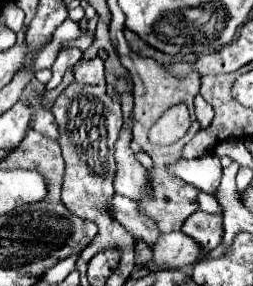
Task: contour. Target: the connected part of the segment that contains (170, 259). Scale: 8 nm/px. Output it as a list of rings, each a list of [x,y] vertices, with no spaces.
[[[182,231],[164,233],[152,245],[152,263],[158,269],[182,269],[198,261],[198,245]]]

